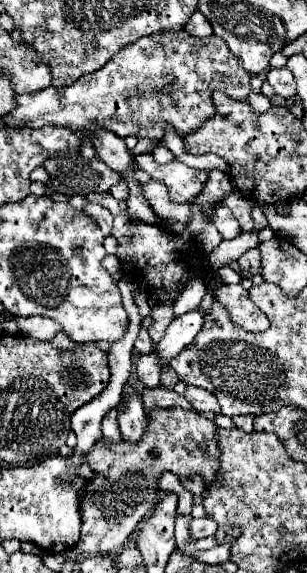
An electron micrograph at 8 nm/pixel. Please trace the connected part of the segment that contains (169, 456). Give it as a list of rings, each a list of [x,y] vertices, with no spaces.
[[[181,407],[153,409],[147,419],[143,441],[107,441],[107,437],[101,437],[93,449],[83,455],[83,465],[89,465],[95,475],[87,479],[83,501],[79,501],[79,505],[83,505],[83,525],[75,545],[77,553],[117,553],[155,507],[155,501],[163,497],[157,481],[165,471],[179,477],[199,475],[207,487],[215,483],[219,473],[219,447],[217,425],[211,419]]]

